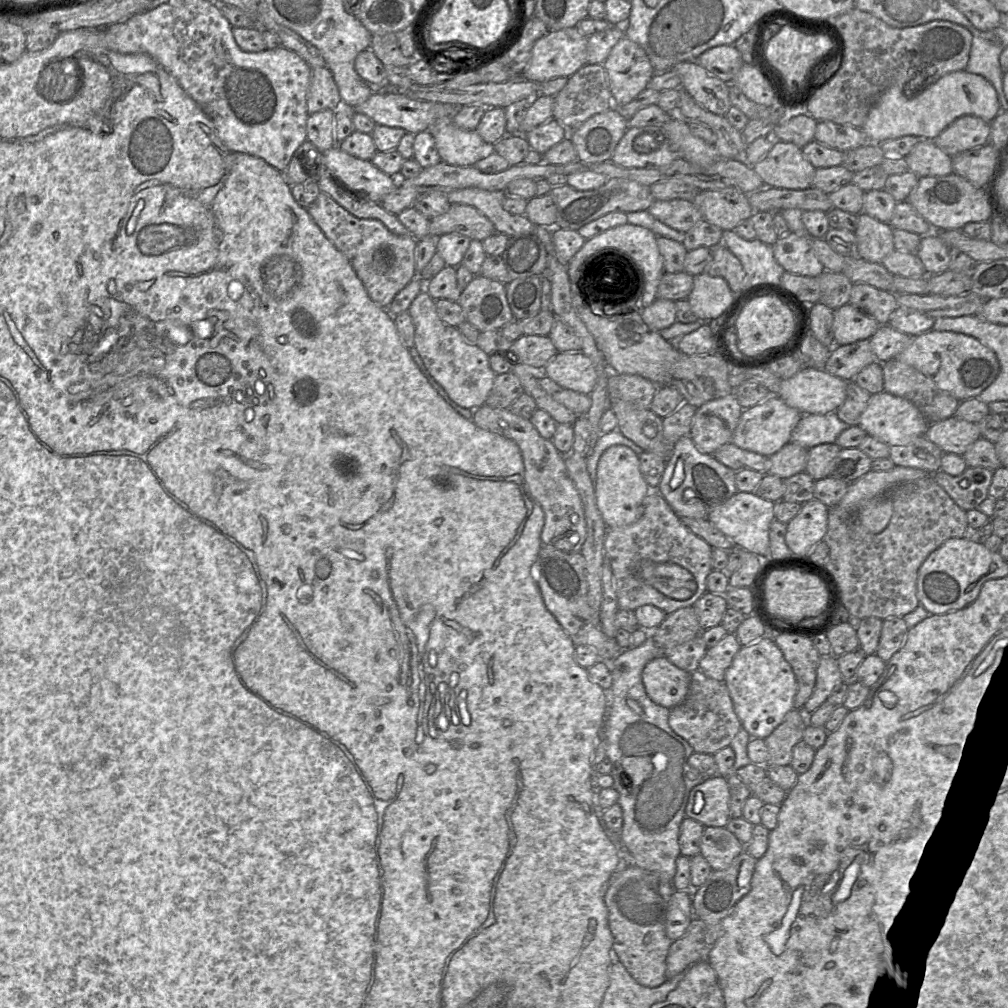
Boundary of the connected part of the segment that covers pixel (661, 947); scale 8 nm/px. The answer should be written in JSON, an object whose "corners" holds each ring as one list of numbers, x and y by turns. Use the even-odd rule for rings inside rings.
{"corners":[[623,864,611,876,604,896,608,910,609,929,613,936,614,961,621,962,634,980,645,987,657,987,667,979,666,958,673,941,666,934,665,919,668,902,673,891,672,883,665,882,656,873,635,864]]}

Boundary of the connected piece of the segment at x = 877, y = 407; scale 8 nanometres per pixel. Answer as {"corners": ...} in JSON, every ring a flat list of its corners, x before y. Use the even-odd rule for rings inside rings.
{"corners":[[882,391,872,394,858,425,868,436,884,442,888,446,908,445,920,436,925,436,929,423,918,408,909,400]]}

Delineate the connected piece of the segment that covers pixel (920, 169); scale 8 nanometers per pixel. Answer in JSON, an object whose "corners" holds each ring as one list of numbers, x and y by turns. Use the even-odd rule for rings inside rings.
{"corners":[[933,141,917,143,905,157,909,171,919,178,947,176,953,173,952,157,944,153]]}

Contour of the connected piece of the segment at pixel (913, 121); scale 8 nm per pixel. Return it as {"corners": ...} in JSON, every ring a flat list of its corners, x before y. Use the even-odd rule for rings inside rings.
{"corners":[[962,70,944,75,914,99,904,96,903,86,891,85,872,106,861,129,873,144,904,136,935,139,959,117,971,115,991,123,1000,111,993,85,981,75]]}

